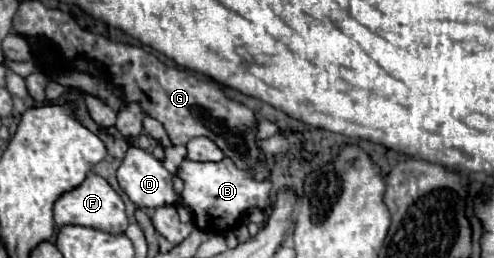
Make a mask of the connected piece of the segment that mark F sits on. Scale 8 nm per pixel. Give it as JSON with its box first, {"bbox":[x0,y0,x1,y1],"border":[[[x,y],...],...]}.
{"bbox":[55,173,129,235],"border":[[[89,173],[87,179],[63,193],[57,201],[55,201],[55,223],[57,227],[63,227],[63,225],[85,225],[85,227],[93,227],[93,229],[99,229],[99,231],[107,231],[107,233],[113,233],[113,235],[121,235],[125,233],[129,221],[127,221],[126,207],[123,205],[122,198],[115,193],[115,189],[99,175],[95,173]]]}

